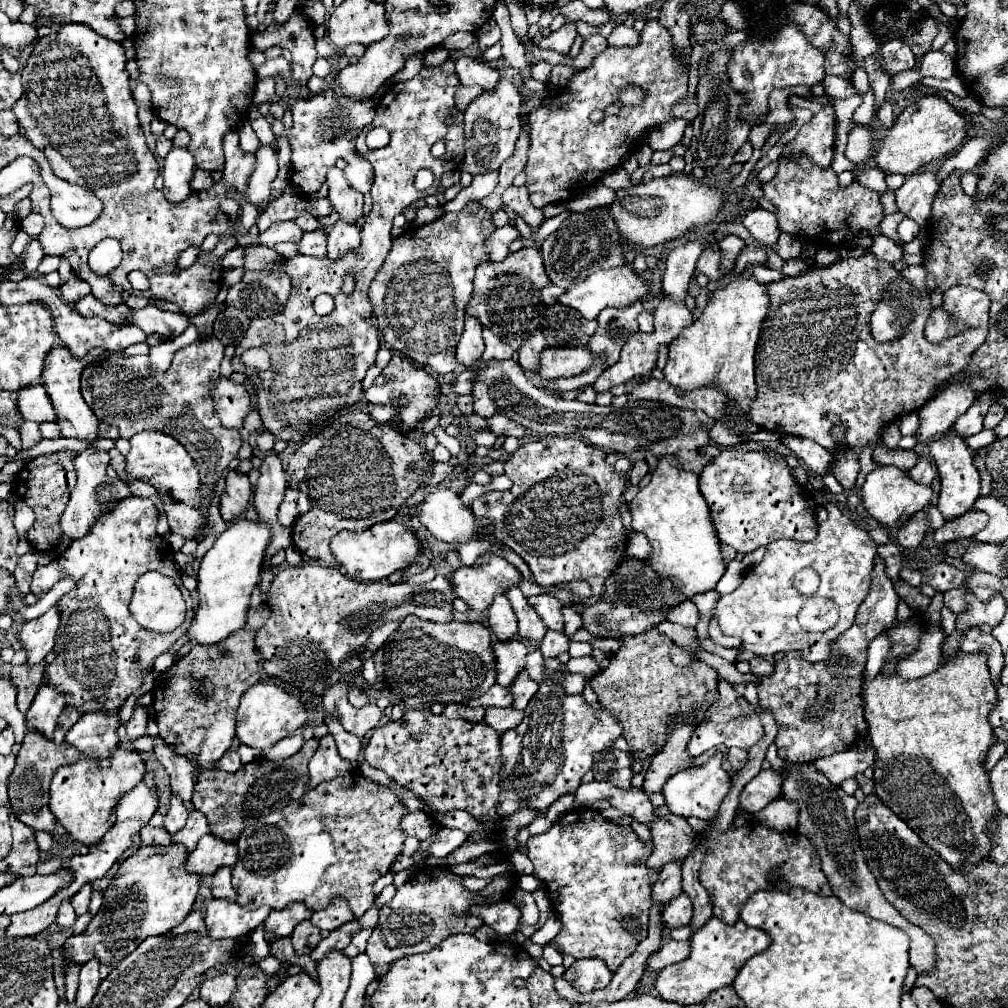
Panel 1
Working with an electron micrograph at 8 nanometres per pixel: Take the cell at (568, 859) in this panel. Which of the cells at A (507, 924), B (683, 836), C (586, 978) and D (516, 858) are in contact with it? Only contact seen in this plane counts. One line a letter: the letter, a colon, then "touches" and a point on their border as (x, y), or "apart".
A: apart
B: touches (649, 856)
C: touches (601, 961)
D: touches (532, 863)

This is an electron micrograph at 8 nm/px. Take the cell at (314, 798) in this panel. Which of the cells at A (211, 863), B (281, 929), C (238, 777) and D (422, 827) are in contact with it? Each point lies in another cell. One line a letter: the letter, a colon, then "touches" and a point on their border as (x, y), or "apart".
A: touches (237, 855)
B: touches (293, 902)
C: touches (270, 813)
D: touches (401, 826)

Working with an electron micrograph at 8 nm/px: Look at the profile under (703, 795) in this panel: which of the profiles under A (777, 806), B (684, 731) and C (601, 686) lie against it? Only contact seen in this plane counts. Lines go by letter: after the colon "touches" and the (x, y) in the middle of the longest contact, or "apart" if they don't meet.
A: apart
B: touches (675, 774)
C: apart

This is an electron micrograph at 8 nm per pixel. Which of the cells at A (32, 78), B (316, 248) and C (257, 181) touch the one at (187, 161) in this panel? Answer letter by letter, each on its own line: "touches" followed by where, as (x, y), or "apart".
A: touches (174, 202)
B: apart
C: apart

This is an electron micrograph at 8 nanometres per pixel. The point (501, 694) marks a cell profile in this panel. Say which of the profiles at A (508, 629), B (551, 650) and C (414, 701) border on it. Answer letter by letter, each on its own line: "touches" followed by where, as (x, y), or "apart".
A: apart
B: apart
C: touches (483, 694)

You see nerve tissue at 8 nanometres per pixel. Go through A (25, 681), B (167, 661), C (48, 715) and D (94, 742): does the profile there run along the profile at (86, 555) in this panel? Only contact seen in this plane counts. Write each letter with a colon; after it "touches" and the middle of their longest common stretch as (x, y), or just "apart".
A: touches (43, 673)
B: touches (156, 658)
C: touches (57, 690)
D: touches (100, 710)

